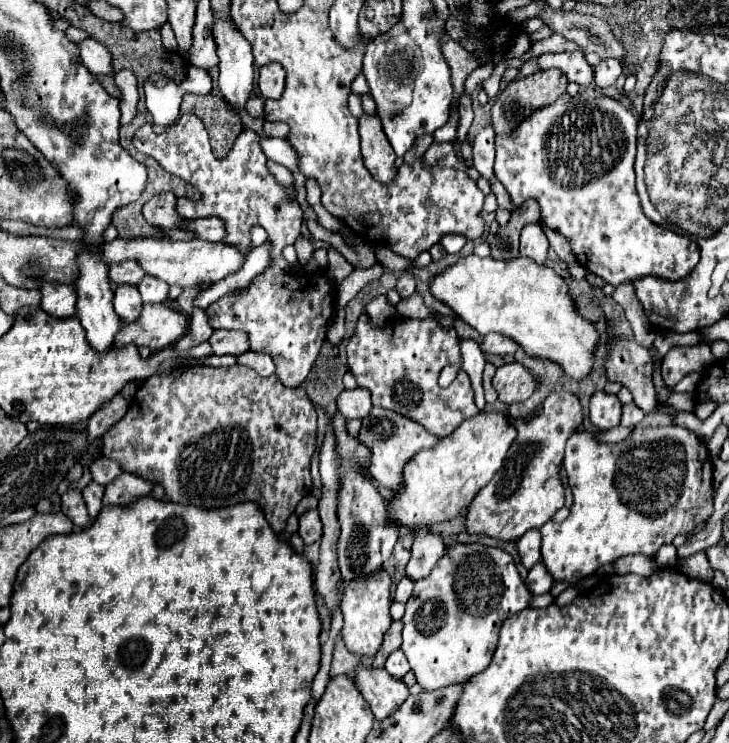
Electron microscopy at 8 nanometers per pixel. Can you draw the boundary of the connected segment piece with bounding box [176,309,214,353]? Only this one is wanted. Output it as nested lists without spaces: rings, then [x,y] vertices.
[[[194,309],[192,311],[192,317],[190,317],[190,327],[188,327],[188,333],[176,343],[176,351],[182,353],[198,343],[204,343],[208,341],[208,337],[212,335],[212,327],[208,325],[208,319],[206,319],[206,313],[204,309]]]

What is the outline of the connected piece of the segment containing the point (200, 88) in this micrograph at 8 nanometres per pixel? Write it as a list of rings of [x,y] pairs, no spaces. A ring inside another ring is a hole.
[[[190,67],[188,69],[188,75],[182,83],[182,89],[186,93],[210,93],[212,91],[212,79],[208,75],[208,71],[204,69],[196,69],[196,67]]]

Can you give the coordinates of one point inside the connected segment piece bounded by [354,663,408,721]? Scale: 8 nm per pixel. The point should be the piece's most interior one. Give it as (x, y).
(384, 693)

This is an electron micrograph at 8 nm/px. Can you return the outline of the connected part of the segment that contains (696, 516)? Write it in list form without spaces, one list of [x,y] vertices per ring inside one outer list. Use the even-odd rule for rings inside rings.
[[[680,425],[664,427],[634,427],[630,437],[620,443],[598,443],[592,433],[578,431],[566,443],[564,467],[572,487],[574,503],[570,515],[556,523],[548,521],[542,533],[542,563],[554,581],[574,585],[576,581],[592,575],[598,567],[614,563],[620,557],[642,553],[654,557],[662,545],[672,543],[680,533],[690,535],[700,529],[712,515],[712,463],[708,463],[708,449],[700,443],[698,435]]]

